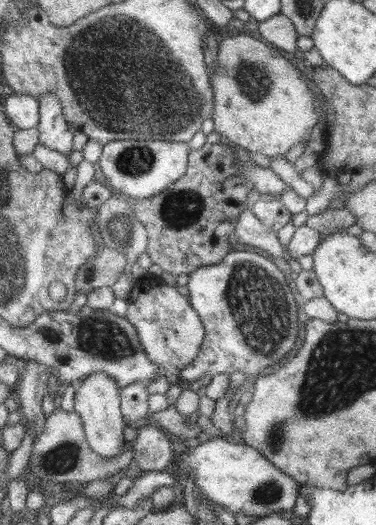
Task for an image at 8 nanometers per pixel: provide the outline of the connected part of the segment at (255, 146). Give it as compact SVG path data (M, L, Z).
M242 32L238 36L230 36L218 42L216 65L209 72L214 93L214 131L247 151L260 152L269 159L285 156L290 148L298 146L301 142L307 141L308 146L312 129L316 126L321 112L316 93L311 91L300 77L296 65L302 67L297 61L291 63L280 52L268 48L264 42Z

